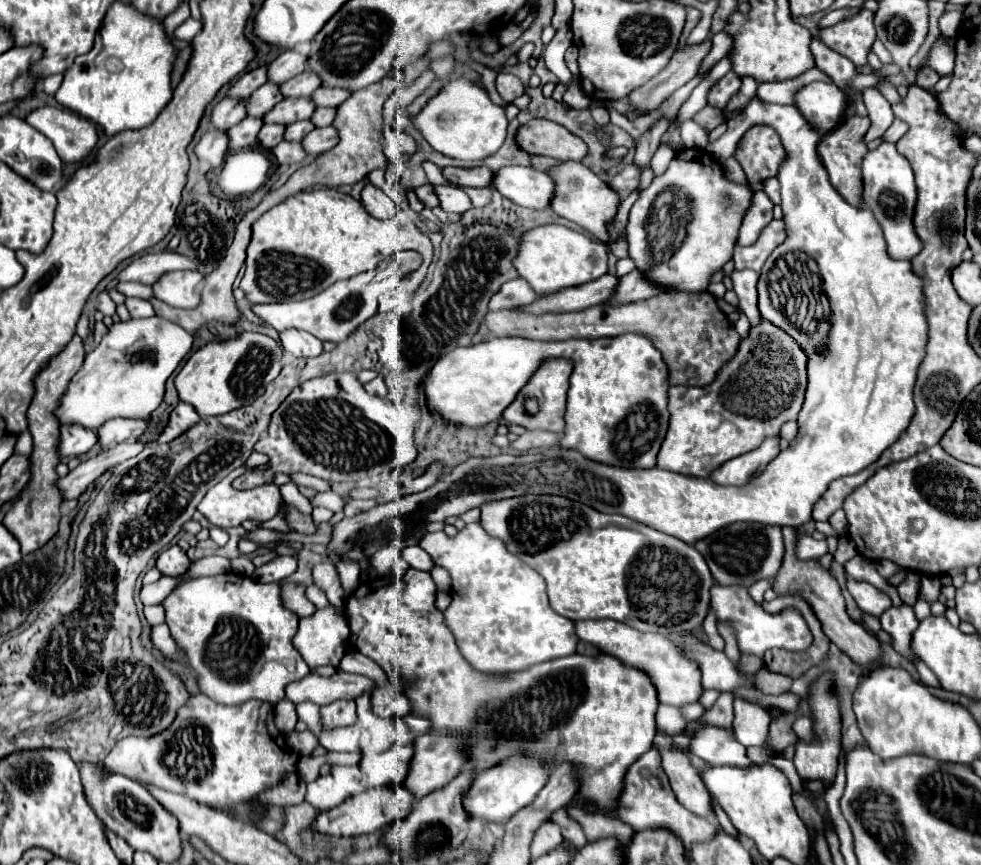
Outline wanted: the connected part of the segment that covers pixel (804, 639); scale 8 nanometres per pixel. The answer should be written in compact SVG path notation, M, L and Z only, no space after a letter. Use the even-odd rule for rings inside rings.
M714 584L712 586L712 610L718 622L726 622L728 626L732 626L742 654L764 658L764 652L770 648L784 648L784 650L800 652L800 650L808 650L808 646L812 644L812 632L808 630L808 624L804 622L798 610L786 608L782 612L770 614L752 600L746 586Z

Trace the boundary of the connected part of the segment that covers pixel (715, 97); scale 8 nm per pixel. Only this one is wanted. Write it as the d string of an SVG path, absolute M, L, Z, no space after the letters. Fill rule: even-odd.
M728 72L724 78L720 78L708 92L708 106L724 110L728 102L740 92L742 78L736 72Z

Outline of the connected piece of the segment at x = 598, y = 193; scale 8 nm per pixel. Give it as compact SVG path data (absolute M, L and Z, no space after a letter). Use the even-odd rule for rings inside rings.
M562 162L562 164L550 166L546 170L546 174L554 180L554 196L552 196L552 202L550 202L550 208L554 212L562 218L568 218L568 220L576 222L578 226L582 226L584 230L594 234L598 240L608 242L610 250L616 258L628 256L626 234L622 234L616 242L610 242L608 232L606 232L606 222L612 220L616 210L618 210L618 202L620 202L618 194L604 180L600 180L590 168L586 168L580 162Z

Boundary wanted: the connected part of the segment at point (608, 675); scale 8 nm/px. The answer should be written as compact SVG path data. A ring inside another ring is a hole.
M410 568L406 572L404 578L396 578L390 586L384 588L384 592L373 592L380 589L377 586L376 579L367 579L357 587L348 602L346 602L346 618L348 618L348 626L350 626L350 644L352 648L356 646L358 652L362 652L364 656L372 658L385 672L391 682L396 681L399 677L404 680L404 694L406 698L410 700L410 706L412 706L412 712L416 716L424 716L430 720L432 728L434 730L440 730L440 732L446 732L446 734L452 734L460 740L464 740L466 744L466 768L470 770L488 770L496 764L500 764L504 758L510 758L510 756L530 756L530 758L538 758L538 760L550 760L554 764L562 764L562 762L570 762L574 766L574 772L576 772L576 782L578 782L578 790L576 794L572 796L572 800L568 802L566 806L566 812L570 818L574 818L582 828L584 828L584 834L588 838L588 842L598 842L602 838L614 838L622 848L628 848L632 844L632 838L634 838L634 828L628 826L626 822L622 822L620 818L612 816L610 812L618 808L618 798L624 790L624 776L628 772L628 768L636 762L636 758L640 758L646 750L650 750L652 746L652 738L656 734L656 720L654 720L654 714L656 714L656 706L658 706L658 696L656 696L656 690L650 682L650 678L636 670L636 668L630 668L626 664L622 664L620 660L608 656L608 654L600 654L598 658L588 658L588 656L580 656L580 654L574 654L574 656L566 656L566 658L560 658L560 660L550 660L550 662L544 662L544 664L536 664L524 672L506 672L506 674L488 674L488 672L480 672L480 670L474 670L464 658L462 654L458 652L456 644L454 644L454 638L450 634L450 630L444 626L444 618L442 618L442 612L436 610L434 606L434 600L436 600L436 584L430 576L430 572L422 572L422 570L416 570L416 568Z

